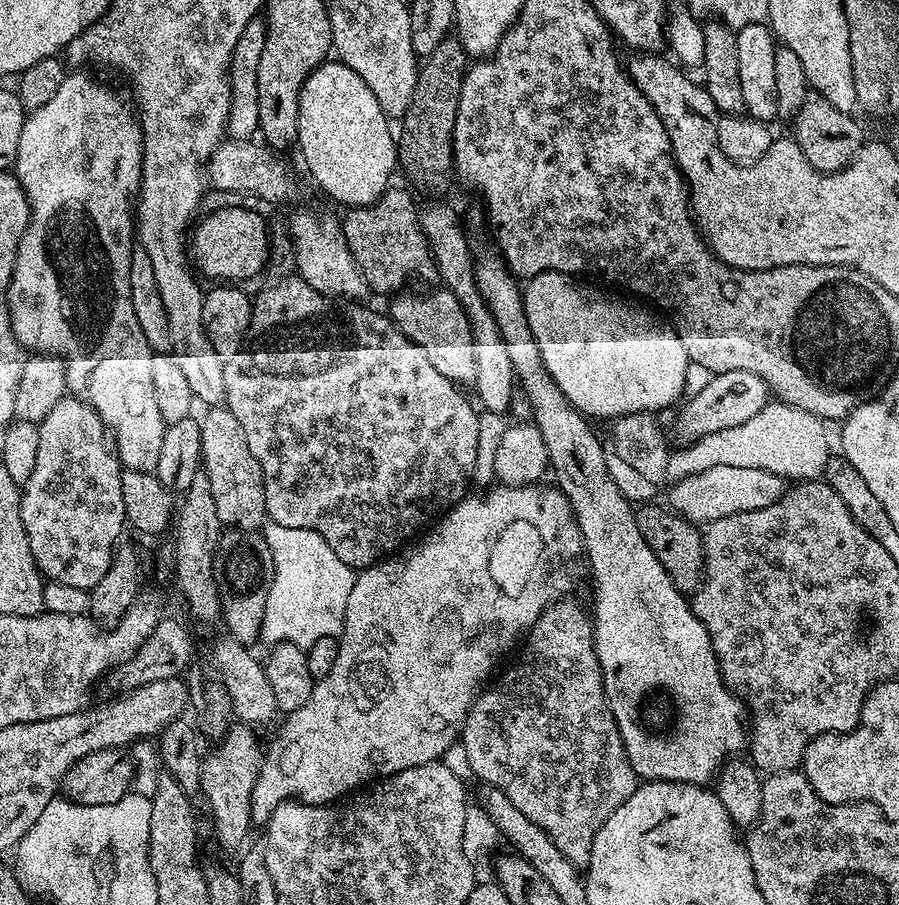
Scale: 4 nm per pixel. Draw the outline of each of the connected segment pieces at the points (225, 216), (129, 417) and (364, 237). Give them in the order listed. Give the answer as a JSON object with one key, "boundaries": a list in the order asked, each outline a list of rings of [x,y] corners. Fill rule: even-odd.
{"boundaries":[[[[220,208],[212,212],[190,236],[194,264],[216,282],[244,282],[265,271],[270,251],[270,228],[256,212],[248,208]],[[196,255],[196,256],[195,256]],[[200,267],[200,268],[199,268]]],[[[69,71],[64,77],[62,86],[58,86],[58,91],[54,93],[54,98],[50,98],[46,106],[31,109],[22,126],[22,138],[18,138],[14,175],[24,188],[32,213],[22,234],[22,242],[18,242],[18,254],[14,262],[12,281],[8,284],[6,303],[14,338],[20,343],[20,347],[32,354],[58,356],[64,361],[68,392],[75,396],[81,405],[93,408],[102,418],[113,444],[116,445],[116,453],[121,465],[139,472],[155,472],[166,425],[161,411],[158,410],[158,401],[154,398],[154,362],[152,361],[154,353],[152,347],[146,342],[146,334],[142,334],[142,326],[138,326],[138,318],[134,318],[134,302],[130,302],[130,258],[134,247],[134,216],[130,211],[130,201],[137,195],[140,187],[144,139],[140,121],[134,115],[133,105],[129,101],[128,105],[114,89],[91,80],[84,72],[87,71]]],[[[389,187],[388,191],[382,193],[372,204],[361,208],[348,208],[345,211],[342,231],[344,241],[350,250],[350,254],[356,259],[356,265],[360,268],[364,280],[369,289],[375,292],[392,292],[396,294],[401,291],[403,284],[411,280],[428,280],[437,275],[436,263],[432,258],[427,239],[424,237],[423,228],[420,225],[420,212],[416,208],[416,200],[404,188]]]]}

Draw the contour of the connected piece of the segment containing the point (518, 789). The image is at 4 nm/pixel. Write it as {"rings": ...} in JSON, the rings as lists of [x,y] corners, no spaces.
{"rings":[[[568,598],[561,599],[528,629],[523,644],[524,661],[514,665],[500,684],[485,687],[470,706],[462,741],[473,777],[510,798],[534,826],[540,826],[549,835],[566,859],[575,866],[584,866],[598,830],[634,794],[638,777],[626,758],[624,743],[604,699],[589,613],[571,604]]]}

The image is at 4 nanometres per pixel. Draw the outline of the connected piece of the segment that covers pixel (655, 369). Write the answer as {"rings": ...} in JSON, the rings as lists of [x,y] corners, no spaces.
{"rings":[[[543,272],[531,277],[522,288],[526,322],[534,334],[534,342],[538,342],[542,362],[546,366],[550,378],[554,378],[554,382],[558,382],[558,390],[562,390],[562,394],[566,394],[568,401],[585,417],[612,416],[611,418],[619,418],[626,414],[638,414],[639,412],[660,414],[663,408],[670,407],[679,396],[683,397],[685,395],[686,370],[690,361],[686,354],[686,346],[682,346],[682,338],[676,336],[676,329],[669,326],[665,321],[664,325],[662,321],[655,320],[644,308],[635,308],[634,305],[627,304],[624,300],[615,300],[614,297],[607,296],[606,293],[599,292],[598,289],[591,288],[588,284],[579,284],[576,280],[579,279],[575,275],[566,272]]]}

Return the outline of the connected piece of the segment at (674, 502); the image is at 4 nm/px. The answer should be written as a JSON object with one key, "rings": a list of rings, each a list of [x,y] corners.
{"rings":[[[710,466],[710,470],[702,470],[698,474],[675,481],[671,488],[667,493],[667,503],[672,511],[679,516],[685,516],[697,526],[707,526],[730,514],[742,514],[774,506],[774,502],[778,502],[785,494],[786,481],[783,476],[761,468]]]}

